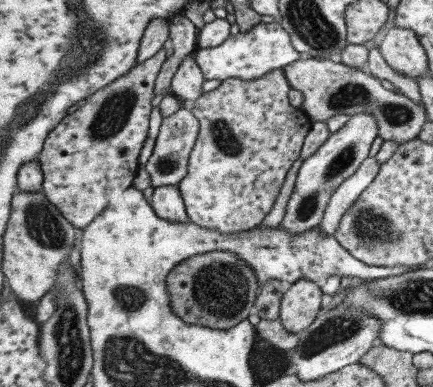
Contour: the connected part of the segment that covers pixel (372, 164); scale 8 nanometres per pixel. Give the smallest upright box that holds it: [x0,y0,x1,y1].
[317,157,380,235]

